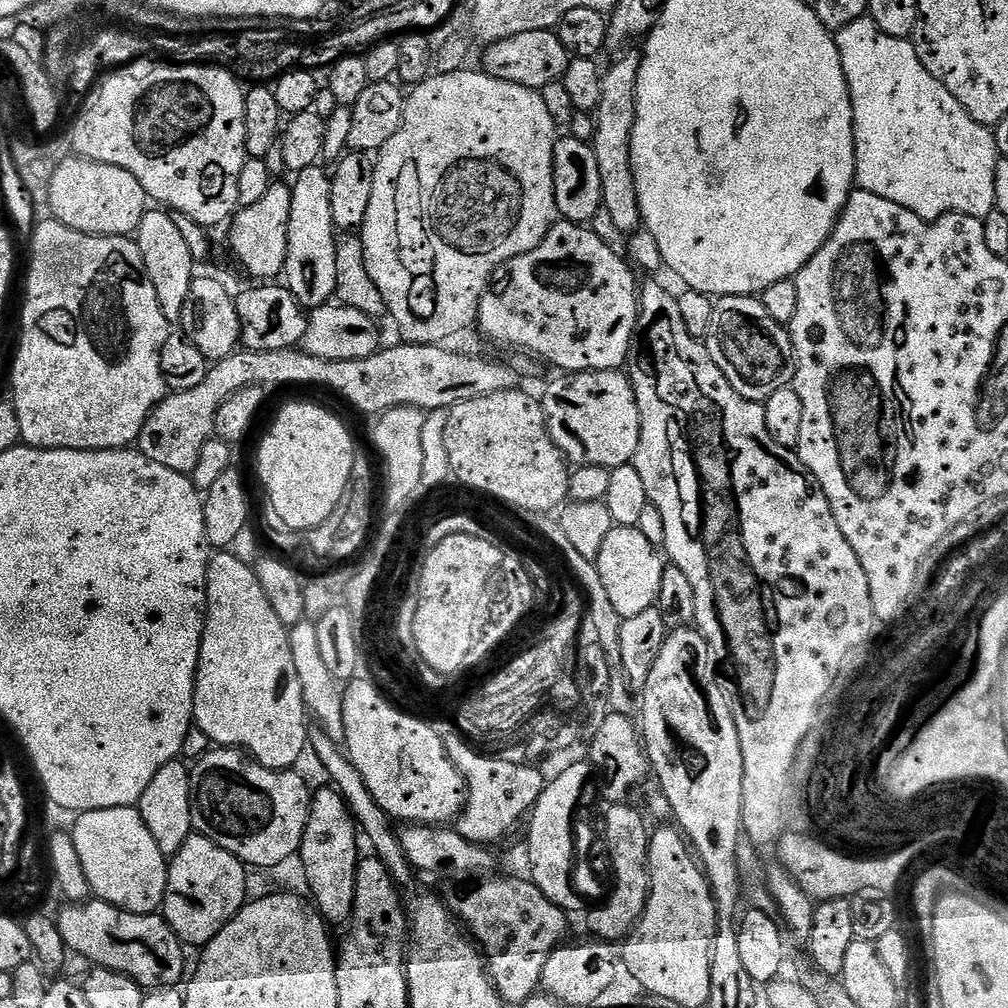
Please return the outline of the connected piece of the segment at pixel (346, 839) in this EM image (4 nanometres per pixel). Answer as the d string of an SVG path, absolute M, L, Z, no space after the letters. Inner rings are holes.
M324 786L313 793L307 828L300 842L299 855L310 883L313 905L327 923L347 923L351 919L358 854L358 828L339 792Z

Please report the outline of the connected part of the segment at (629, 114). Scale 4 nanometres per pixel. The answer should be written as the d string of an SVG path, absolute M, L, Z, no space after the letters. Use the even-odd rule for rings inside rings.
M625 51L602 76L602 98L596 107L594 119L596 132L590 141L594 158L598 158L598 174L602 178L602 207L610 210L610 219L617 230L631 234L641 227L638 210L638 192L634 190L634 174L630 166L630 134L636 121L636 95L641 53Z

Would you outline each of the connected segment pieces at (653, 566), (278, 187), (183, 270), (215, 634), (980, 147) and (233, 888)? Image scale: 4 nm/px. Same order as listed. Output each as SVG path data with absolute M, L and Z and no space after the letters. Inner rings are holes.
M613 526L610 534L606 534L606 542L602 542L602 550L594 563L607 597L620 617L642 614L642 610L653 607L659 601L662 574L666 567L660 556L658 549L646 542L646 537L637 528Z
M273 182L270 190L254 206L240 208L230 221L228 244L236 255L236 260L253 276L256 282L272 282L284 271L288 253L288 223L292 190L286 183ZM232 228L232 229L231 229ZM277 276L277 277L276 277Z
M164 210L145 212L142 222L136 227L134 239L140 247L142 262L146 266L146 274L150 282L154 282L154 290L158 294L158 306L162 306L162 314L170 322L179 321L182 310L186 306L186 298L190 294L190 286L194 279L194 263L190 249L186 246L172 216Z
M220 550L209 559L208 562L208 602L204 614L204 633L200 642L200 657L196 667L196 685L194 686L194 698L192 699L192 719L195 727L201 728L208 735L209 741L213 745L226 748L239 748L262 766L277 770L288 770L293 767L298 754L301 754L304 747L310 744L310 727L304 721L306 709L303 702L302 685L298 680L298 674L294 668L294 658L291 654L288 642L289 629L274 614L274 606L270 606L270 598L266 598L266 593L262 590L262 584L258 582L255 567L251 563L239 560L228 550Z
M868 14L839 29L835 37L854 106L854 158L859 191L890 198L890 202L898 202L910 214L918 214L918 218L929 222L951 212L979 220L995 212L994 170L1002 159L996 133L989 125L974 122L962 102L922 66L922 58L918 58L911 39L886 34Z
M193 834L182 842L182 850L171 857L168 881L162 905L164 920L174 930L181 944L209 944L244 907L247 867L230 850L222 850L218 842Z

